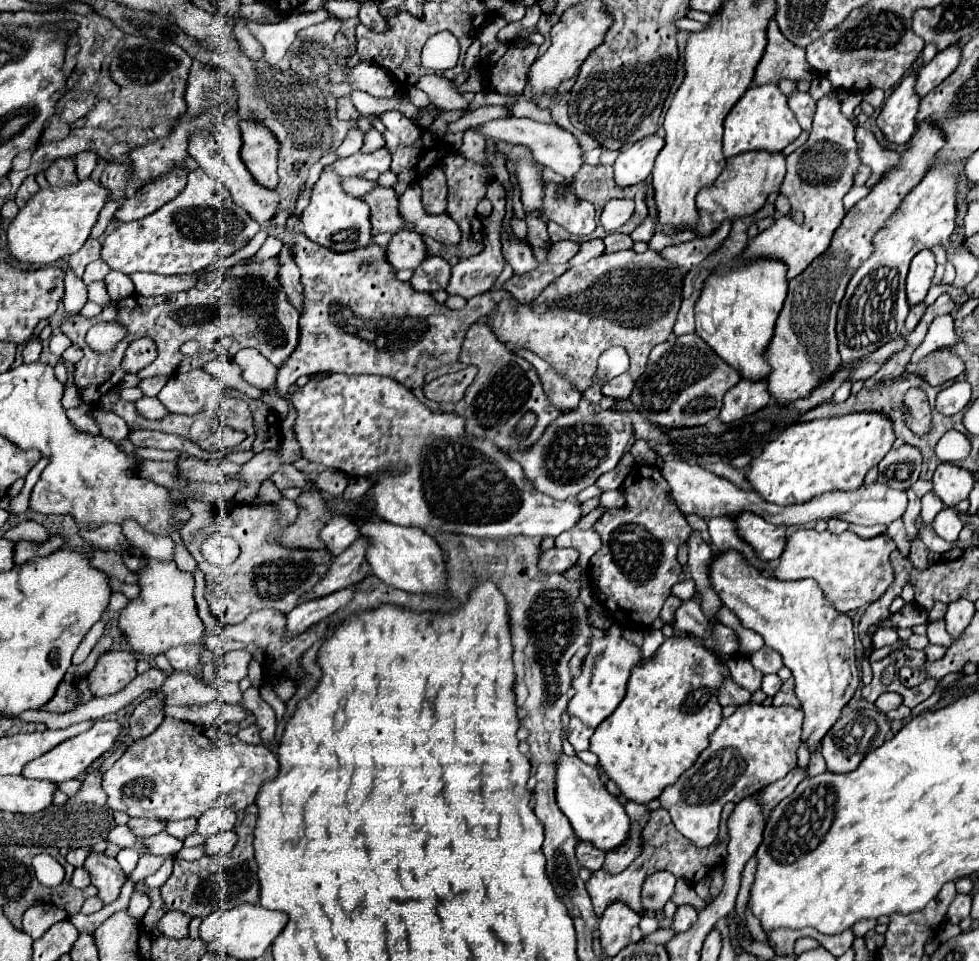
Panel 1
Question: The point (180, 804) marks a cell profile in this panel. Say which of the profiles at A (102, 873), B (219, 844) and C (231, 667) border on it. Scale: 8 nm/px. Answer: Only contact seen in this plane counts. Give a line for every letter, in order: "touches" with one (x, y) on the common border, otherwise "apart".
A: apart
B: apart
C: apart

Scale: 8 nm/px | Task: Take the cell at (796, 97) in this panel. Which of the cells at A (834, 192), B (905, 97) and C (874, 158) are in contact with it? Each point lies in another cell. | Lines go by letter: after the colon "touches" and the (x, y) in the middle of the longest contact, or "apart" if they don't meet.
A: touches (813, 115)
B: apart
C: apart

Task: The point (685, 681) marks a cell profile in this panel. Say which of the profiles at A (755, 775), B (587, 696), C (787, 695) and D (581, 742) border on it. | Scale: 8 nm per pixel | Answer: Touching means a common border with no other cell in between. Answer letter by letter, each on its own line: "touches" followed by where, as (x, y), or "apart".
A: touches (696, 758)
B: touches (622, 698)
C: apart
D: touches (590, 739)

